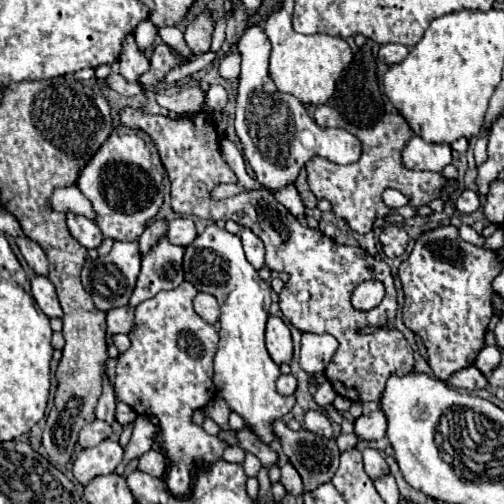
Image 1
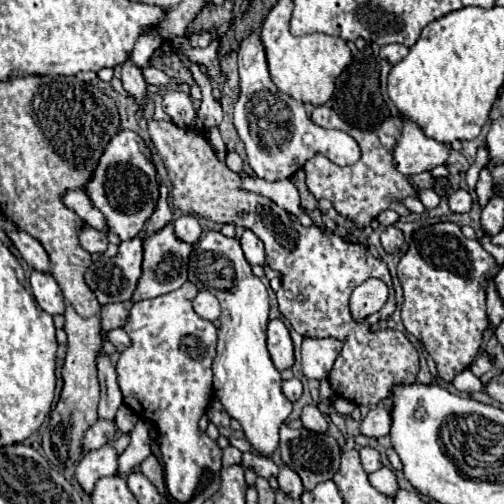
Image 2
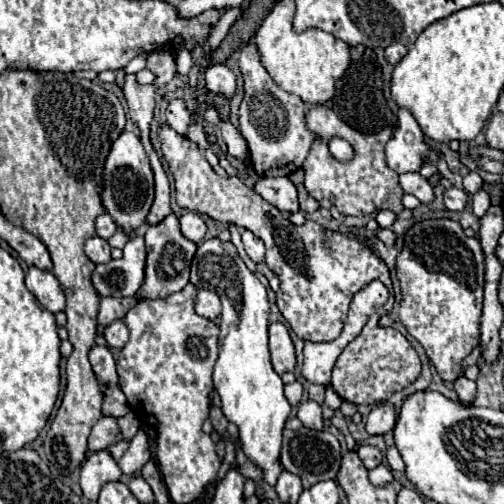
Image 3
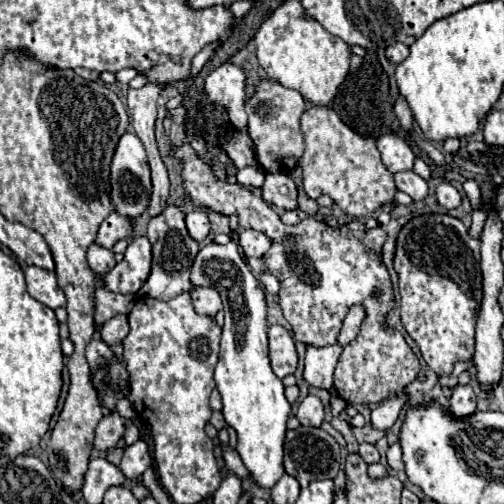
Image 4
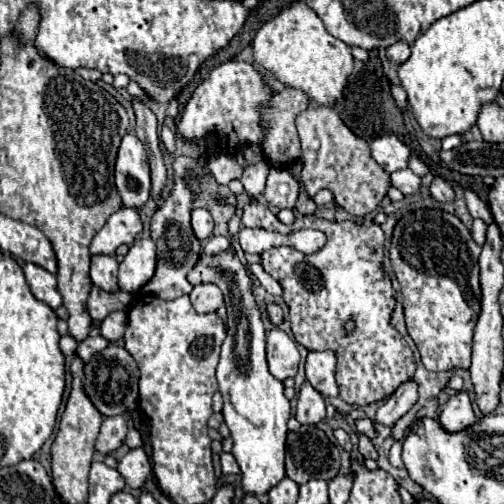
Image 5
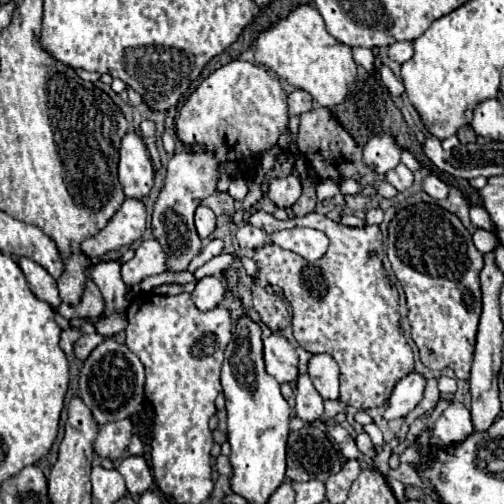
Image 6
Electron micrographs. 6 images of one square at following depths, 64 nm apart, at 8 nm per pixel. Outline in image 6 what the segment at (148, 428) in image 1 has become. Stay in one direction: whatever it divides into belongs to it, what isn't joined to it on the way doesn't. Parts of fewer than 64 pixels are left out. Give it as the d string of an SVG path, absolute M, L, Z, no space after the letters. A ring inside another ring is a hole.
M128 456L128 458L124 458L122 464L118 466L118 472L124 476L126 488L128 488L128 492L132 496L144 494L154 484L152 470L148 468L146 460L140 458L140 456Z

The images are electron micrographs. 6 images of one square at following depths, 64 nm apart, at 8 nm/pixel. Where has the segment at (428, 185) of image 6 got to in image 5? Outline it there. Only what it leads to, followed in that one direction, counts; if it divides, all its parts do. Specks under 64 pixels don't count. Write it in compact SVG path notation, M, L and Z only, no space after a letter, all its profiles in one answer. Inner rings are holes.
M434 178L432 184L430 184L430 196L438 202L452 202L454 200L454 190L442 178Z

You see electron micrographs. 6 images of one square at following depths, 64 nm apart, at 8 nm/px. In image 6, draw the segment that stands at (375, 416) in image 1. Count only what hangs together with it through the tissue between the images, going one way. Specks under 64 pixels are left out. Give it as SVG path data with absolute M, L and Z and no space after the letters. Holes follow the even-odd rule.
M414 370L408 376L404 376L396 384L396 388L388 400L388 408L384 412L384 418L394 420L400 416L406 416L422 400L424 388L426 388L426 378L420 372Z

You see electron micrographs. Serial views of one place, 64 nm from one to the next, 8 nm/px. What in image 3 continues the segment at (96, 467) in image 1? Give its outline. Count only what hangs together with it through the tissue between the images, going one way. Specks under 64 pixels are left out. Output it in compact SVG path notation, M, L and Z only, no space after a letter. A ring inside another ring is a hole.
M100 450L96 454L92 454L80 468L80 486L82 492L88 500L96 502L100 488L112 480L120 480L122 478L122 470L118 468L118 464L114 462L114 458L110 456L108 450Z

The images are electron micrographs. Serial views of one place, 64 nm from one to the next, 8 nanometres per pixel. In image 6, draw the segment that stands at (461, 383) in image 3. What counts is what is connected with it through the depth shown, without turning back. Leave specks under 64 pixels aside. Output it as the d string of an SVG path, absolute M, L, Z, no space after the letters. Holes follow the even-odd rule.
M450 404L432 426L432 440L448 448L448 444L456 444L456 440L464 440L464 436L470 436L472 432L474 428L468 408L462 404Z

